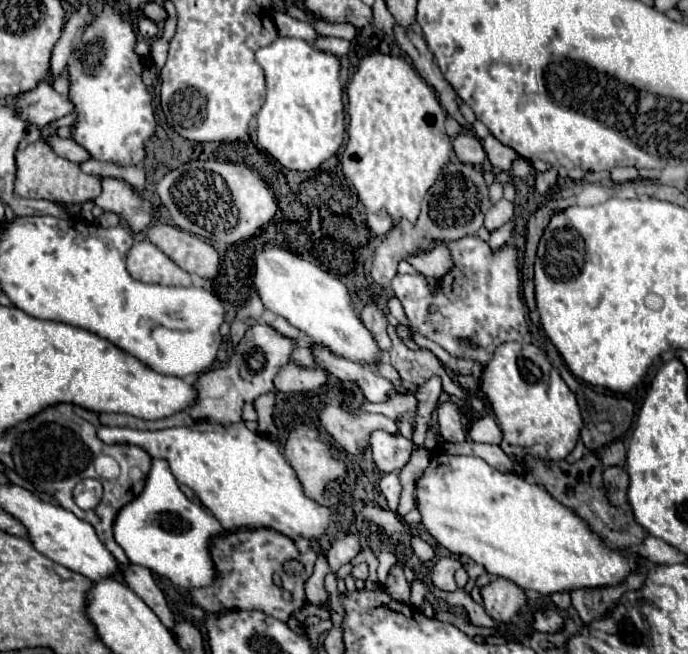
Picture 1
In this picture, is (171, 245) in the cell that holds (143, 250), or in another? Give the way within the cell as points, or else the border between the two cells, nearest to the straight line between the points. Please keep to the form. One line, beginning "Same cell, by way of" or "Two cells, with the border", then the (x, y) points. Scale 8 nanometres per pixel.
Two cells, with the border (144, 237), (154, 243), (156, 247), (159, 247), (160, 251), (168, 255), (180, 269), (187, 271), (193, 276)

